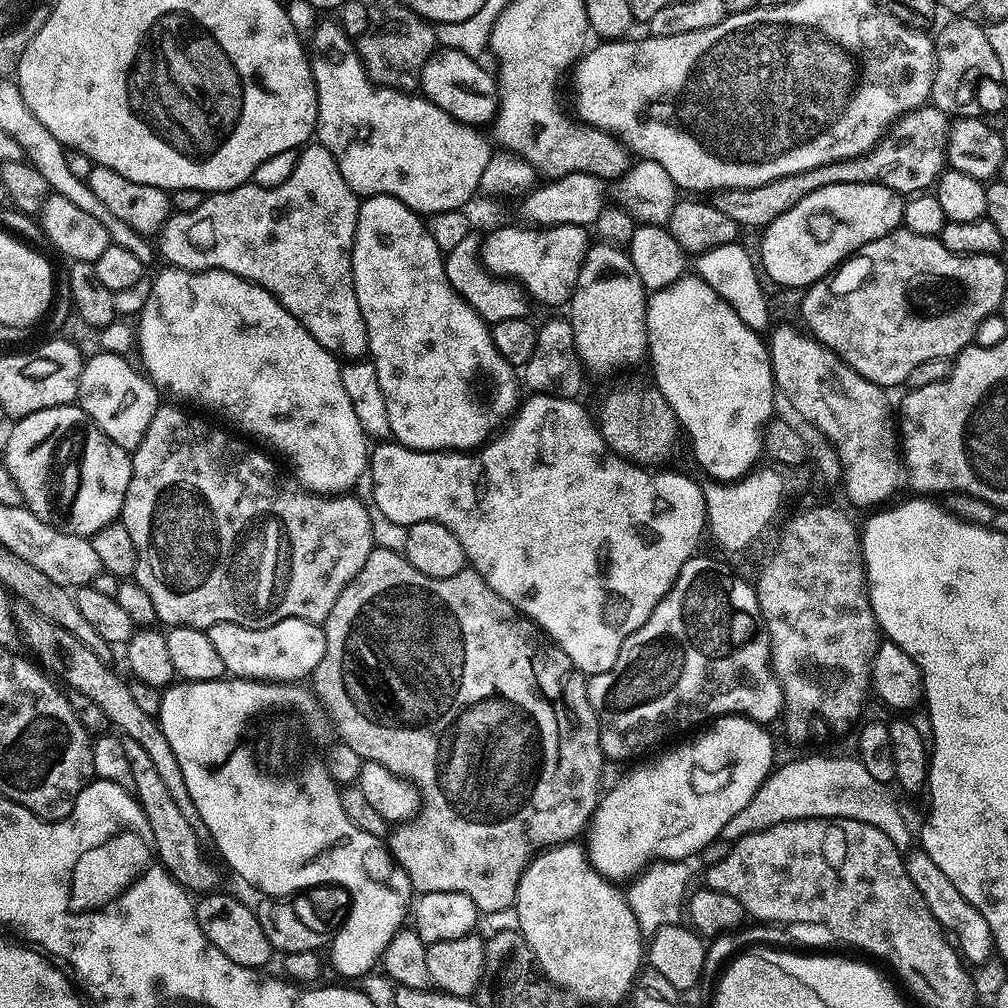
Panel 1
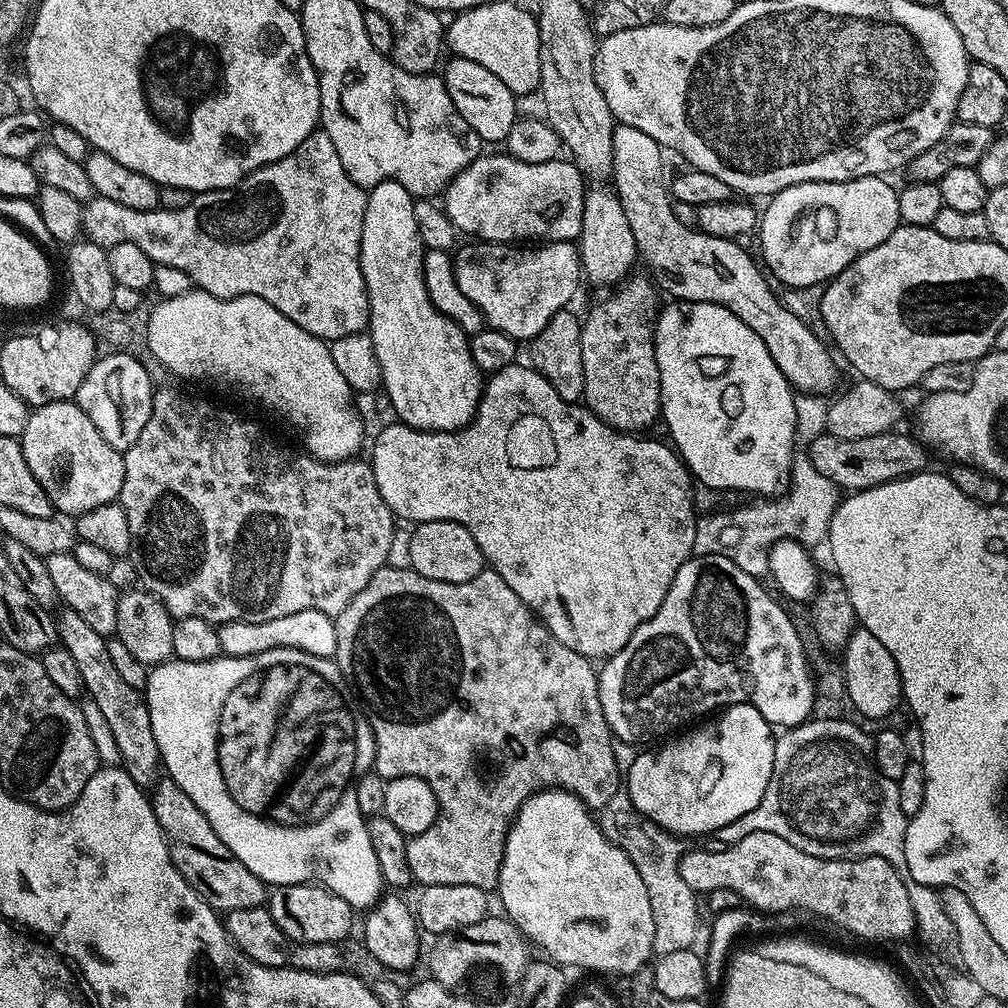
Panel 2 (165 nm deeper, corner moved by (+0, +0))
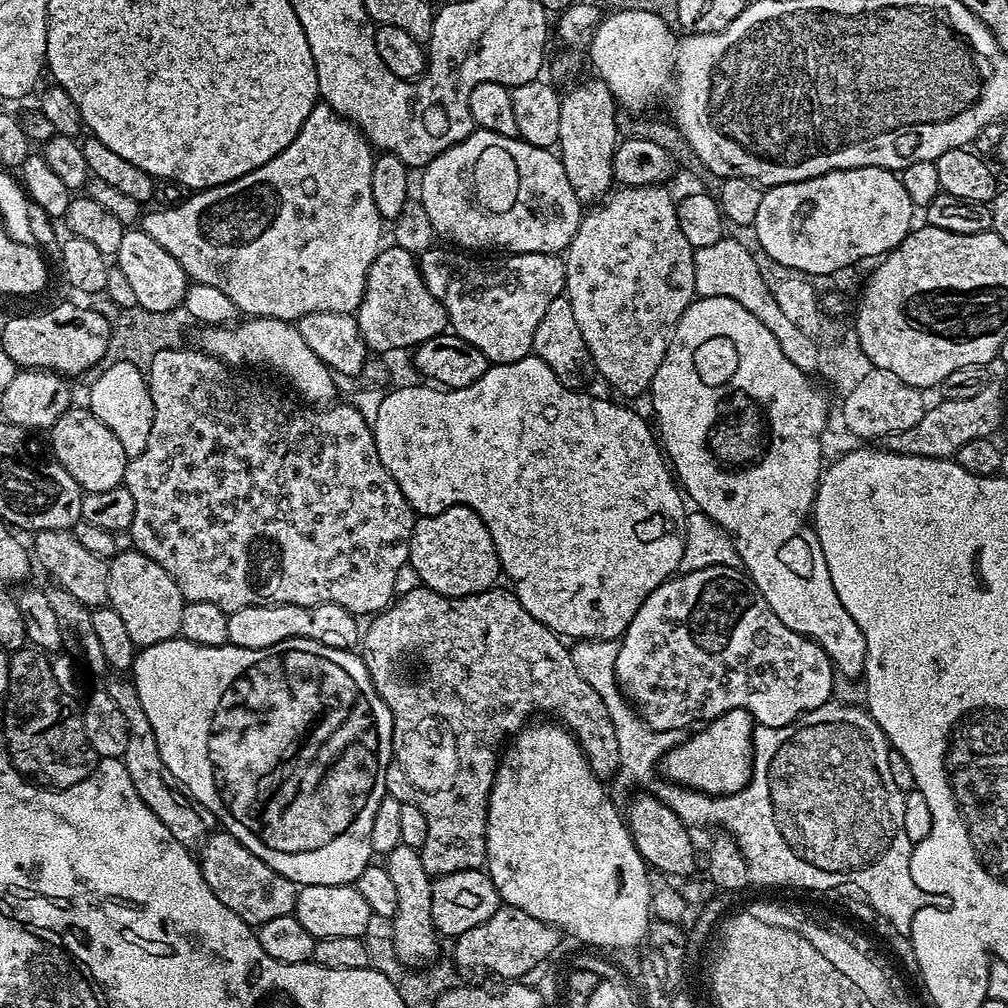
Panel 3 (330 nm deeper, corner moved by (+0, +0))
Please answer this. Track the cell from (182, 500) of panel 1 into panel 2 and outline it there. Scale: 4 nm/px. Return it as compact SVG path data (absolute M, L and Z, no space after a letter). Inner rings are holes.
M157 387L153 391L152 409L146 427L142 429L142 434L138 434L138 442L122 454L124 481L118 503L126 510L126 518L130 518L139 583L153 592L176 620L206 618L211 624L219 626L226 622L270 622L270 618L286 618L286 614L298 614L298 610L322 610L322 614L333 618L342 614L342 610L350 606L354 594L358 594L358 590L362 590L366 582L370 582L370 578L387 565L390 542L397 527L390 506L386 506L378 490L378 482L374 482L371 463L367 459L353 458L328 464L309 456L307 451L295 452L279 444L274 437L267 436L262 425L228 408L219 408L200 396L191 396L180 388L172 387Z

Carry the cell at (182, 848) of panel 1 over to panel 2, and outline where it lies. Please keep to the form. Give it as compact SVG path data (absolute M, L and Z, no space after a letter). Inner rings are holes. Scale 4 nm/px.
M167 778L157 780L151 789L150 799L154 818L158 818L158 826L162 826L162 834L168 843L172 865L180 871L182 878L186 878L186 882L209 906L216 909L217 913L227 914L234 910L259 908L265 903L266 885L264 881L250 874L250 870L246 870L246 866L242 866L242 862L238 862L238 858L230 854L230 846L226 846L226 842L222 842L218 834L214 834L214 826L206 822L206 814L202 814L202 810L198 810L198 806L190 802L188 795L173 780Z

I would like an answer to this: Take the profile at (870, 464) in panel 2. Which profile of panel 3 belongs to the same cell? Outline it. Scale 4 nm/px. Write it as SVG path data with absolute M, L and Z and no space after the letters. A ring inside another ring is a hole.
M995 386L984 388L982 394L974 394L974 398L941 399L939 403L928 406L916 426L887 437L887 451L903 456L946 460L955 457L956 452L966 446L966 442L974 442L974 438L991 437L1004 416L1004 400Z

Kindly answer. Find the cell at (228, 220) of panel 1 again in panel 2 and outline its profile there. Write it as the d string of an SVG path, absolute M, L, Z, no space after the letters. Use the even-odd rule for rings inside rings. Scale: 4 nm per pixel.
M323 130L311 132L286 158L282 158L273 164L262 166L254 170L244 180L239 180L232 188L216 188L212 192L202 192L193 195L190 206L182 206L182 210L166 210L159 207L155 212L143 212L142 210L130 210L127 206L118 206L118 202L110 202L110 198L102 198L95 195L91 200L83 205L83 227L82 232L87 239L92 240L98 246L109 249L118 246L118 242L134 242L142 254L146 254L152 259L153 264L157 266L170 266L174 270L183 270L191 278L193 285L201 292L208 292L214 298L229 300L235 296L261 296L274 306L290 322L302 326L306 334L314 334L320 340L331 342L338 338L344 338L346 334L356 334L363 332L368 327L368 315L370 306L368 305L368 291L366 282L362 274L360 265L360 247L362 246L362 222L366 214L366 202L368 201L368 192L358 187L354 182L350 182L350 174L346 174L346 166L338 159L338 150L334 150L334 142Z

